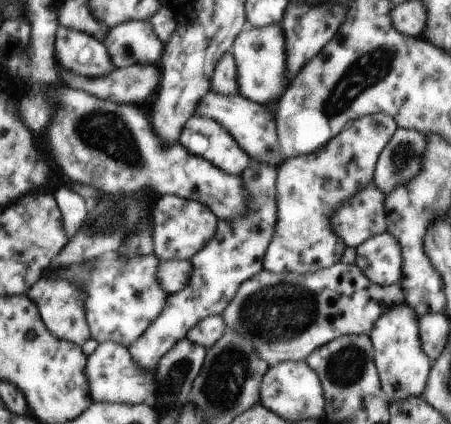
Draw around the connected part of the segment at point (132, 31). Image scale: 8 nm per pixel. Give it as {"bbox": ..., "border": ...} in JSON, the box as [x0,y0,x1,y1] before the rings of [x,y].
{"bbox":[103,20,164,68],"border":[[[140,20],[125,21],[110,27],[103,44],[116,68],[133,66],[136,62],[156,64],[164,48],[150,22]]]}

